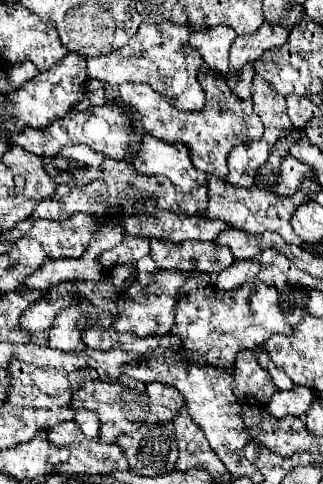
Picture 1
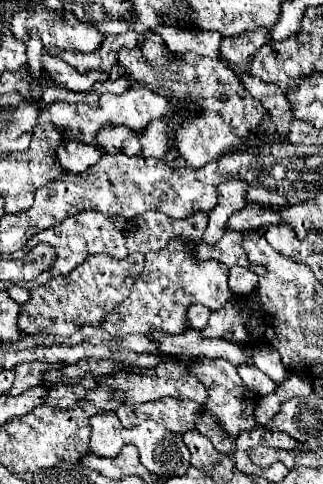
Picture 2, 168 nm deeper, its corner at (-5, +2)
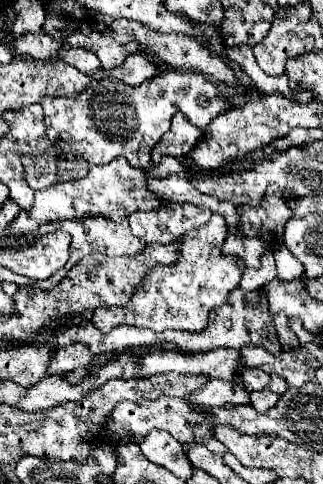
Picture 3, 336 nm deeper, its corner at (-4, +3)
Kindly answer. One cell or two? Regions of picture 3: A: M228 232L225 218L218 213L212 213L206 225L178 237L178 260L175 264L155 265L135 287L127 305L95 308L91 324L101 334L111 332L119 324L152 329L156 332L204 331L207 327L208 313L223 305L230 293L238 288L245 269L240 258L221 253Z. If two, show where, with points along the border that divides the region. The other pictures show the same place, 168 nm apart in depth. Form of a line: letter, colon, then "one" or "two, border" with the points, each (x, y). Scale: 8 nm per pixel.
A: one

